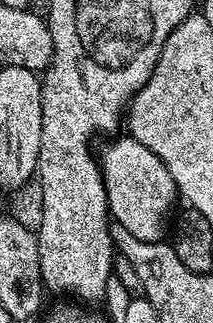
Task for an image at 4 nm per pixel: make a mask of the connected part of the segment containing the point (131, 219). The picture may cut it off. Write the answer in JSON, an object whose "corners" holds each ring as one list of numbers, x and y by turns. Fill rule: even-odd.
{"corners":[[123,135,99,153,99,166,108,195,110,216,136,240,162,242,170,232,179,196,175,181,163,161,151,149]]}

